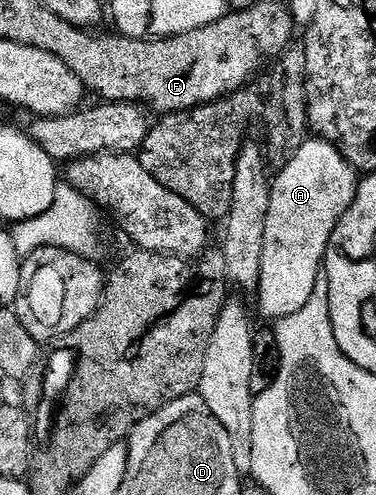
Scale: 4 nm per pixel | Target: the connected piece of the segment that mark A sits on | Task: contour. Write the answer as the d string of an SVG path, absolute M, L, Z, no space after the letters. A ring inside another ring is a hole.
M320 138L306 139L305 144L287 162L285 168L276 173L269 190L269 213L267 214L267 230L263 234L263 262L261 263L261 281L257 284L255 299L261 307L263 315L269 322L276 322L295 314L295 310L303 310L303 306L315 290L315 282L322 279L325 251L331 242L331 234L335 230L337 220L351 206L357 193L358 173L345 161L343 154Z

